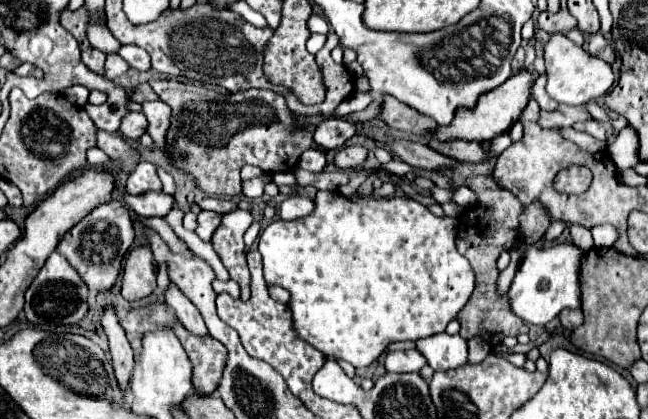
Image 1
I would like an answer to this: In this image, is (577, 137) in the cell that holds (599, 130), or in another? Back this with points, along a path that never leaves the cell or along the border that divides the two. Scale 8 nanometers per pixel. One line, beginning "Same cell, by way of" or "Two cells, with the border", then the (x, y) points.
Two cells, with the border (572, 127), (577, 131), (589, 133), (589, 135), (593, 135), (593, 137), (596, 137), (597, 139), (607, 141)

